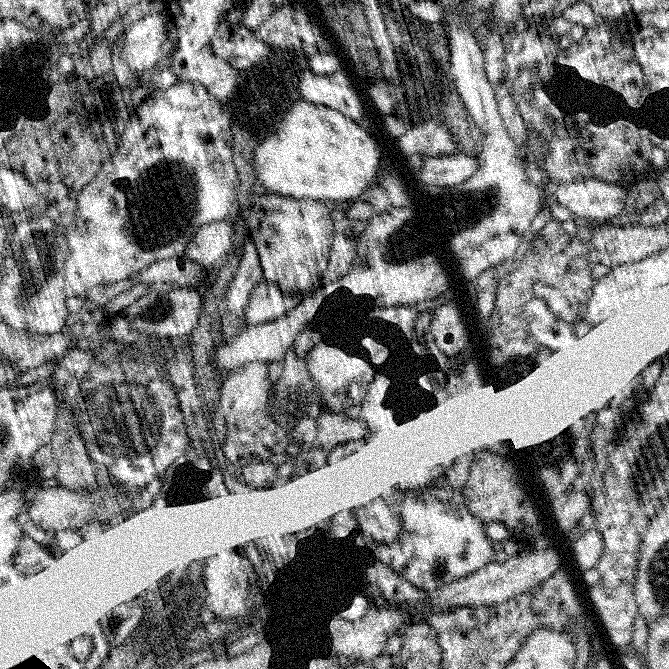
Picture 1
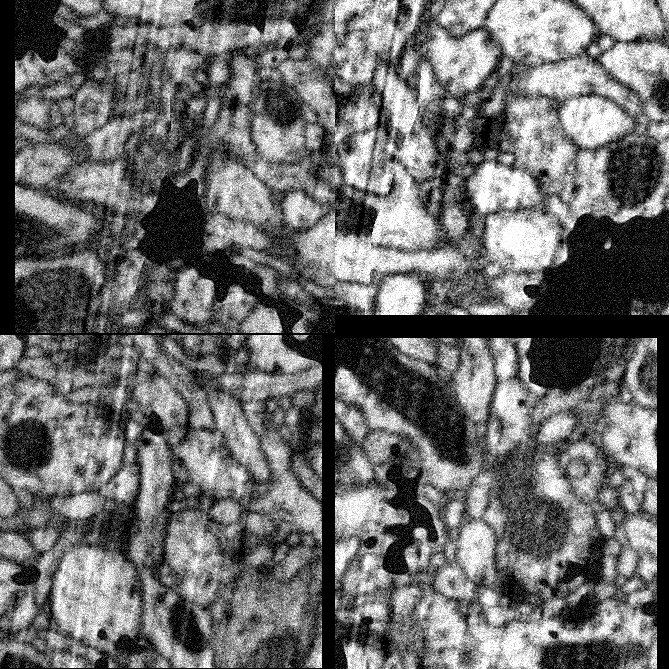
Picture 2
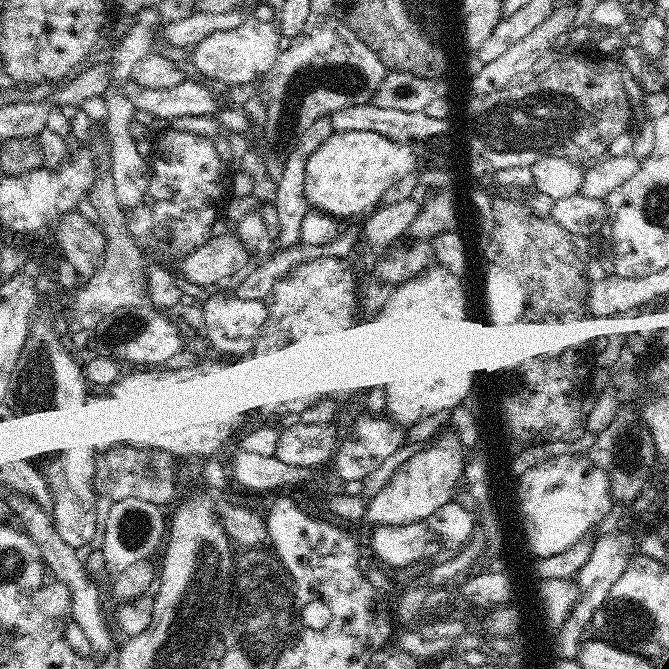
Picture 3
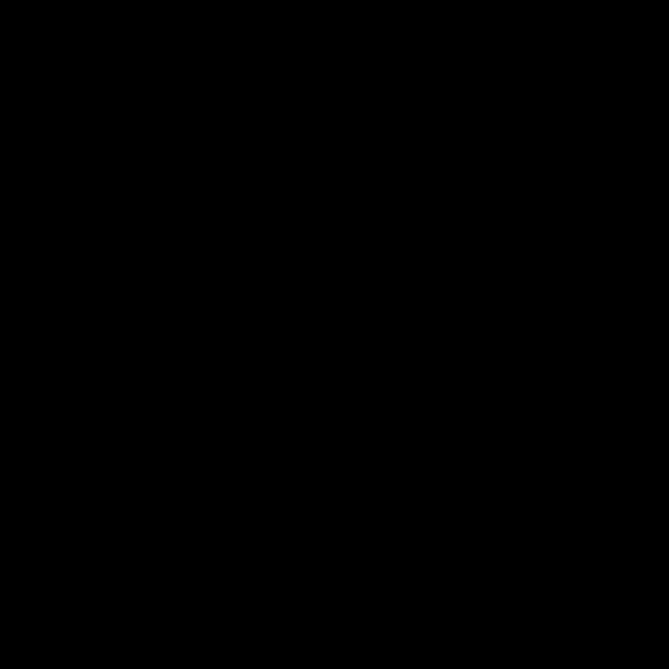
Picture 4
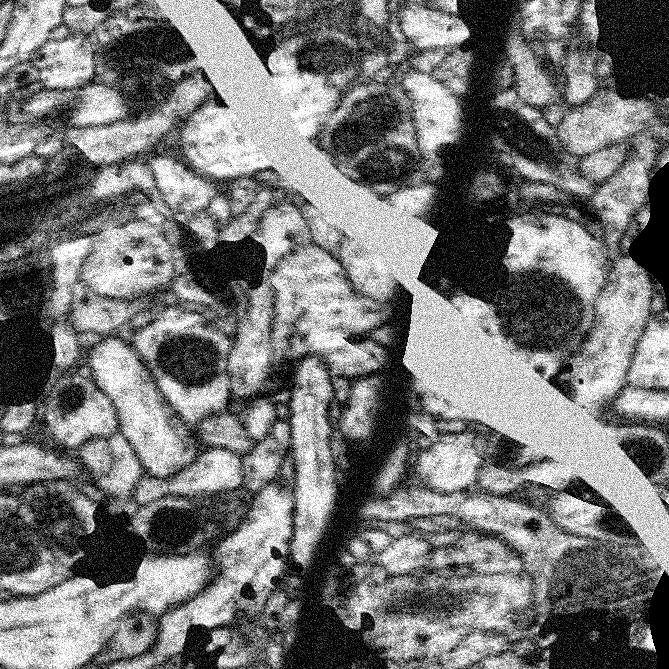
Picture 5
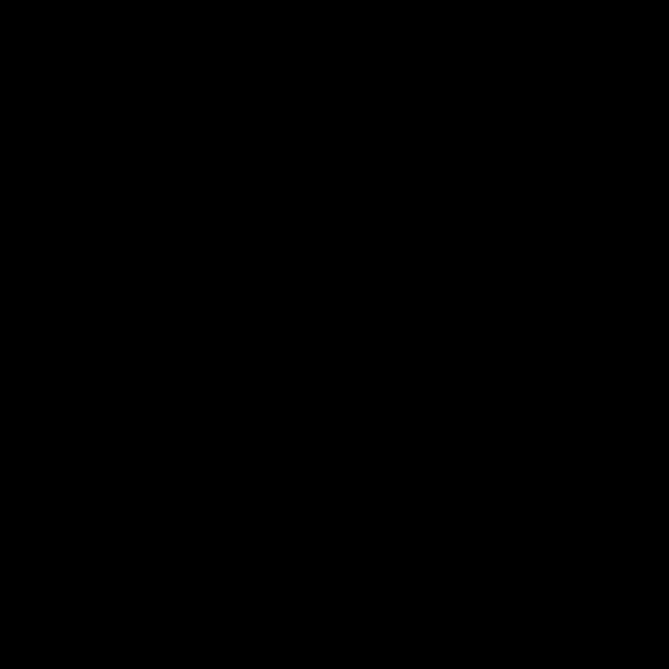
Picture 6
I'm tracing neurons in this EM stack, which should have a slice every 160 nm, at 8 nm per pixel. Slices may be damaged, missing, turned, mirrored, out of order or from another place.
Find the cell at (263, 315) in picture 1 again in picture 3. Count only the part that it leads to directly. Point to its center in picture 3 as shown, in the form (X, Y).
(233, 323)

